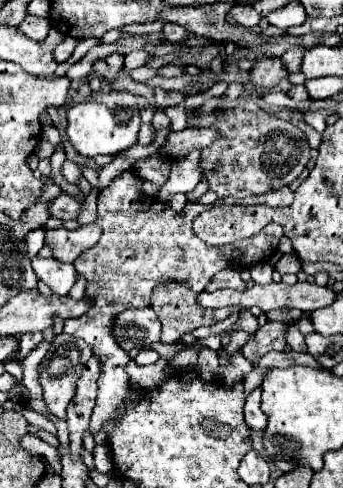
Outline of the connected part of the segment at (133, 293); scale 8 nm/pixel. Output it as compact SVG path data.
M123 171L121 175L117 175L101 193L97 199L97 223L103 229L101 239L97 241L95 247L91 247L89 251L81 253L79 259L73 263L77 273L81 277L87 279L87 287L85 287L85 297L89 299L89 307L87 311L77 317L77 319L65 319L65 327L63 331L71 337L81 337L93 351L93 355L101 361L101 379L99 379L99 397L97 397L97 405L95 411L91 415L91 433L101 431L105 425L109 425L115 419L115 411L119 409L119 405L123 403L127 391L129 391L129 375L125 373L125 365L129 363L129 355L127 351L121 351L119 343L113 337L113 321L121 311L127 309L145 309L149 307L149 297L151 291L163 283L169 281L179 281L185 283L191 291L201 293L205 291L205 287L209 285L209 281L213 279L215 273L219 273L221 269L227 267L251 267L253 263L263 263L267 261L279 245L279 239L283 237L283 227L277 223L269 223L265 229L261 229L257 235L243 239L241 243L237 243L235 253L233 253L233 245L224 246L208 246L193 233L191 223L193 217L197 215L197 205L191 205L185 209L185 215L173 211L169 205L165 207L163 201L159 201L157 197L149 197L145 193L141 193L135 183L137 183L137 173L135 171Z

